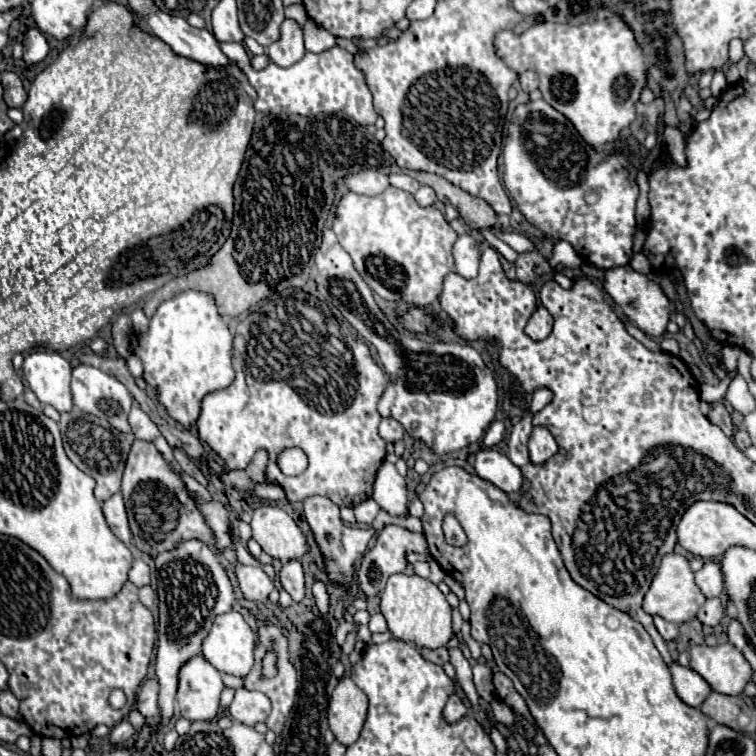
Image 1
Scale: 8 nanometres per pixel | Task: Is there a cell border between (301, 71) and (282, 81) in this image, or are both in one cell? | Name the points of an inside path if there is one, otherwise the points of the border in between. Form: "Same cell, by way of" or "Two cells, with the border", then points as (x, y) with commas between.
Same cell, by way of (291, 79)

